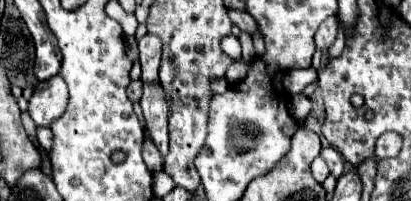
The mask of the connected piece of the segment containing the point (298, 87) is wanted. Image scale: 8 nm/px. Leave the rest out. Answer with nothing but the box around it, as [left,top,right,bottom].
[283,67,318,95]

